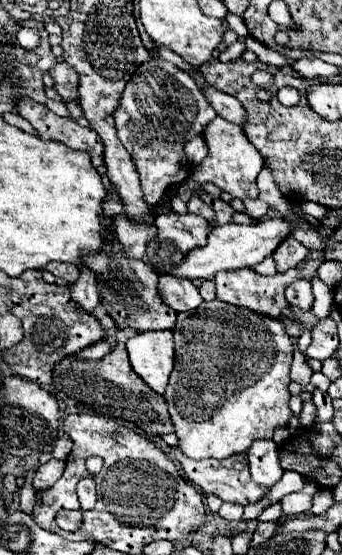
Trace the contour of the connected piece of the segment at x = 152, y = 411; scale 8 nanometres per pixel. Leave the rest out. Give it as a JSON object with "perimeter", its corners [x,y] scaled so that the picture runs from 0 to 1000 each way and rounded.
{"perimeter":[[[389,591],[342,595],[342,623],[325,638],[295,649],[237,649],[231,641],[202,641],[202,649],[178,649],[155,670],[149,706],[173,724],[208,735],[237,735],[272,746],[319,750],[319,757],[342,757],[360,768],[389,768],[406,782],[430,789],[471,789],[477,782],[506,778],[506,760],[494,757],[494,739],[482,717],[447,706],[383,663],[365,616],[401,602]]]}

